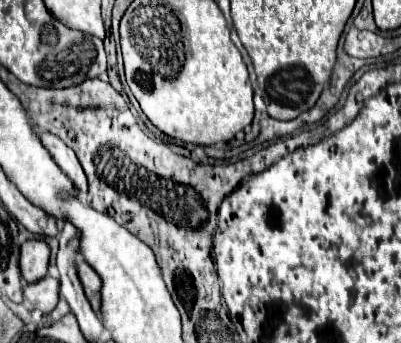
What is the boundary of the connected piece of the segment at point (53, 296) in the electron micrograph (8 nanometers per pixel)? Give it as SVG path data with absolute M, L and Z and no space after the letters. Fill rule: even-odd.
M46 276L34 284L24 286L24 300L28 300L42 314L50 314L56 308L56 302L60 300L58 290L60 290L60 280Z

